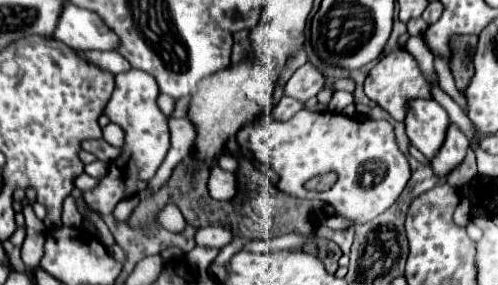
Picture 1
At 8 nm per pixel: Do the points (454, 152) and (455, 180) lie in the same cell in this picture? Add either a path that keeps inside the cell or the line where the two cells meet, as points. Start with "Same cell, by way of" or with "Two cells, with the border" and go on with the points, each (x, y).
Two cells, with the border (447, 177), (457, 165), (462, 163), (470, 147)

